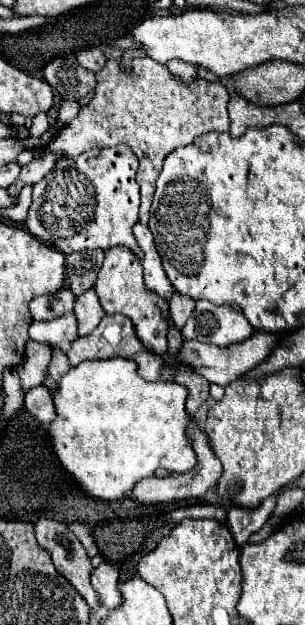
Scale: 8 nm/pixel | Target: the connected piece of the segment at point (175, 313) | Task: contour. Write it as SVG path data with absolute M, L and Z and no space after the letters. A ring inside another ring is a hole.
M174 293L172 299L170 299L170 319L174 323L174 327L182 329L188 321L188 317L192 315L192 309L196 307L196 301L192 301L190 297L184 297L184 295L178 295Z

